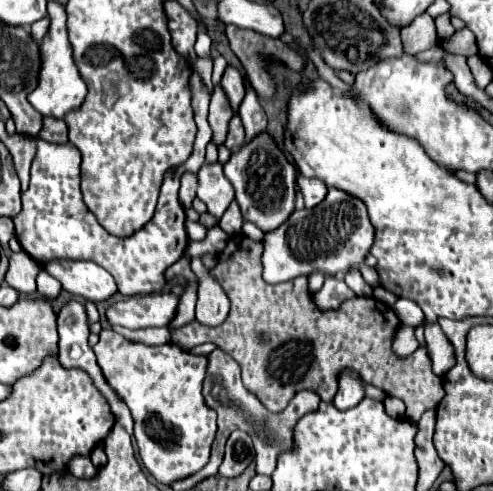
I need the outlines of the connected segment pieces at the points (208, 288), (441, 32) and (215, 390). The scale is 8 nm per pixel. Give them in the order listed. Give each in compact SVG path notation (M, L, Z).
M200 259L192 261L192 271L198 277L195 317L200 323L216 327L224 321L230 310L230 301L224 295L222 285L212 279L210 271L202 267Z
M448 13L436 17L436 29L438 29L438 37L440 37L440 39L450 37L450 35L456 31L456 29L452 27L452 23L450 23L450 15L448 15Z
M214 349L208 355L208 375L204 379L204 397L208 407L216 409L218 413L218 437L220 435L230 435L234 429L246 431L254 439L254 449L256 449L256 463L266 467L268 463L276 463L278 455L286 451L292 445L292 427L296 421L314 411L320 403L320 397L312 393L310 389L304 389L292 397L284 413L270 413L246 387L240 379L240 365L228 357L222 349Z

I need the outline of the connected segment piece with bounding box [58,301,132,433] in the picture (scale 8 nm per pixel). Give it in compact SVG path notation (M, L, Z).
M70 301L70 303L66 303L66 305L60 309L60 313L58 313L58 333L60 333L60 343L58 343L58 345L60 345L60 353L58 353L60 365L66 367L66 369L70 369L70 367L80 367L80 369L84 369L84 371L92 377L94 385L96 385L96 387L102 391L102 395L108 399L108 403L110 403L110 407L112 407L112 413L114 413L114 417L116 417L116 423L120 423L128 433L132 433L132 415L128 413L128 407L124 405L124 401L120 401L120 397L116 397L116 391L108 385L108 381L104 381L102 369L100 369L98 363L96 363L96 355L94 355L92 347L88 345L88 335L90 335L90 331L88 331L88 315L86 315L84 303L80 303L80 301Z

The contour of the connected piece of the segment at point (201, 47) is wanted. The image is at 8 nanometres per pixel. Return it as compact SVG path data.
M200 31L198 33L198 41L196 41L196 55L198 57L208 57L208 59L212 59L212 53L210 53L210 47L212 47L212 41L210 41L210 37L204 33L204 31Z

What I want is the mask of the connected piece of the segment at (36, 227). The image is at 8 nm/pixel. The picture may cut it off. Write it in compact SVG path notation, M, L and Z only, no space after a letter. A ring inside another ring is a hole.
M192 73L190 87L192 87L194 119L198 125L194 151L184 165L166 173L166 179L160 187L160 199L154 217L130 237L110 235L98 223L94 213L86 207L80 191L80 151L72 143L56 145L38 139L38 151L30 169L30 187L22 195L22 211L14 217L16 237L32 259L36 259L38 263L46 263L52 259L90 259L100 267L104 267L114 277L118 291L128 297L160 293L164 289L166 269L182 257L188 245L188 235L184 229L186 221L184 207L178 203L180 175L184 171L198 171L202 167L206 145L212 139L212 129L208 123L210 91L206 89L198 73Z

